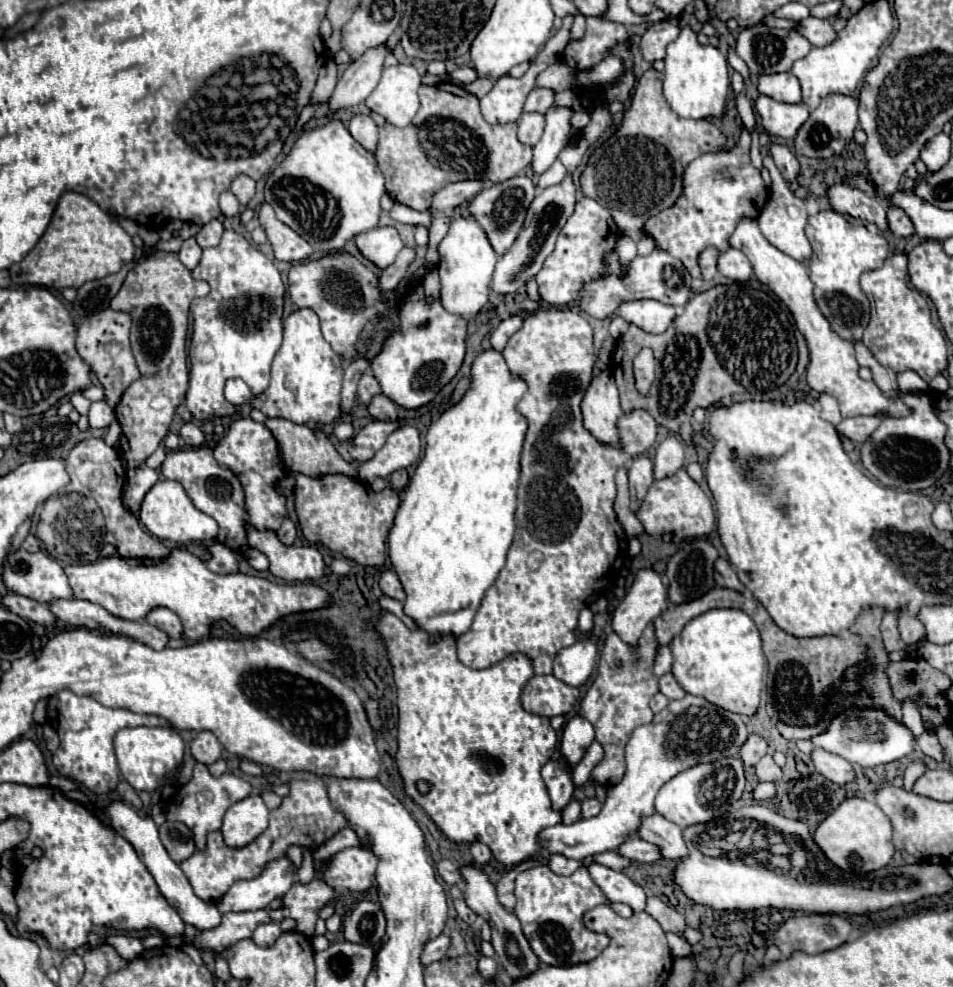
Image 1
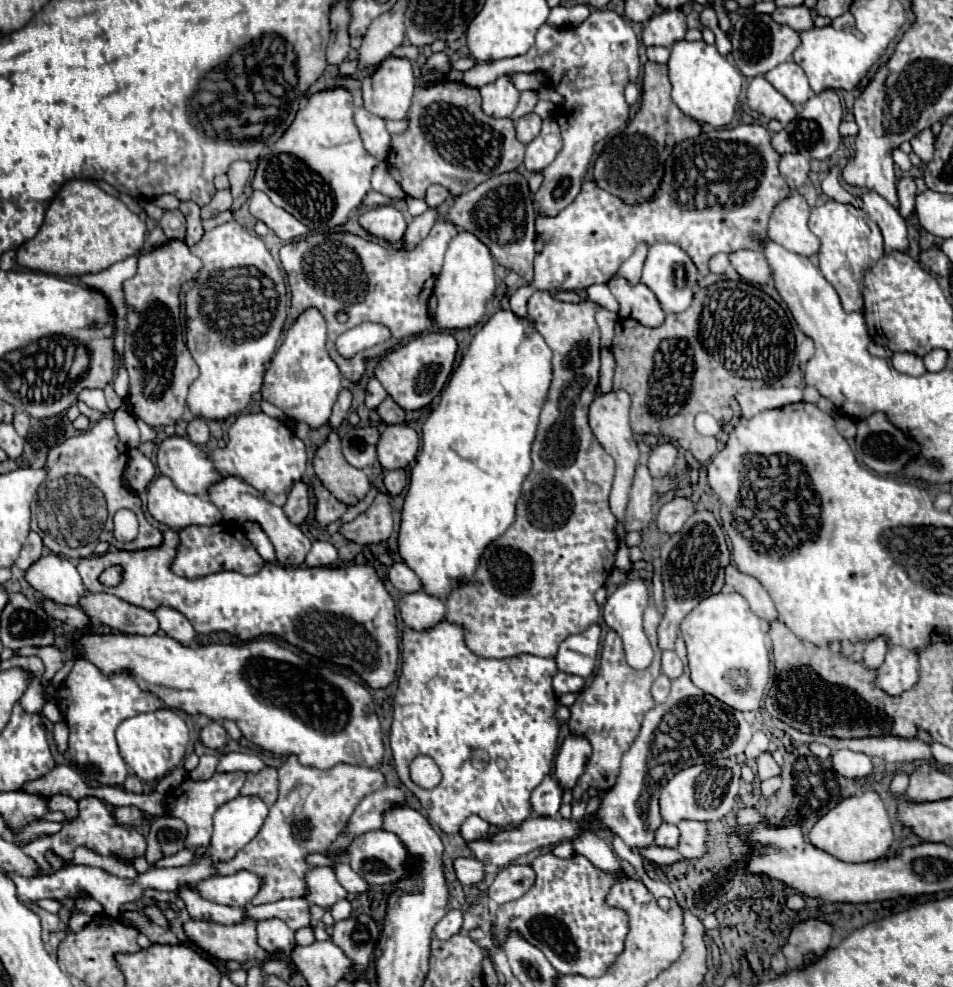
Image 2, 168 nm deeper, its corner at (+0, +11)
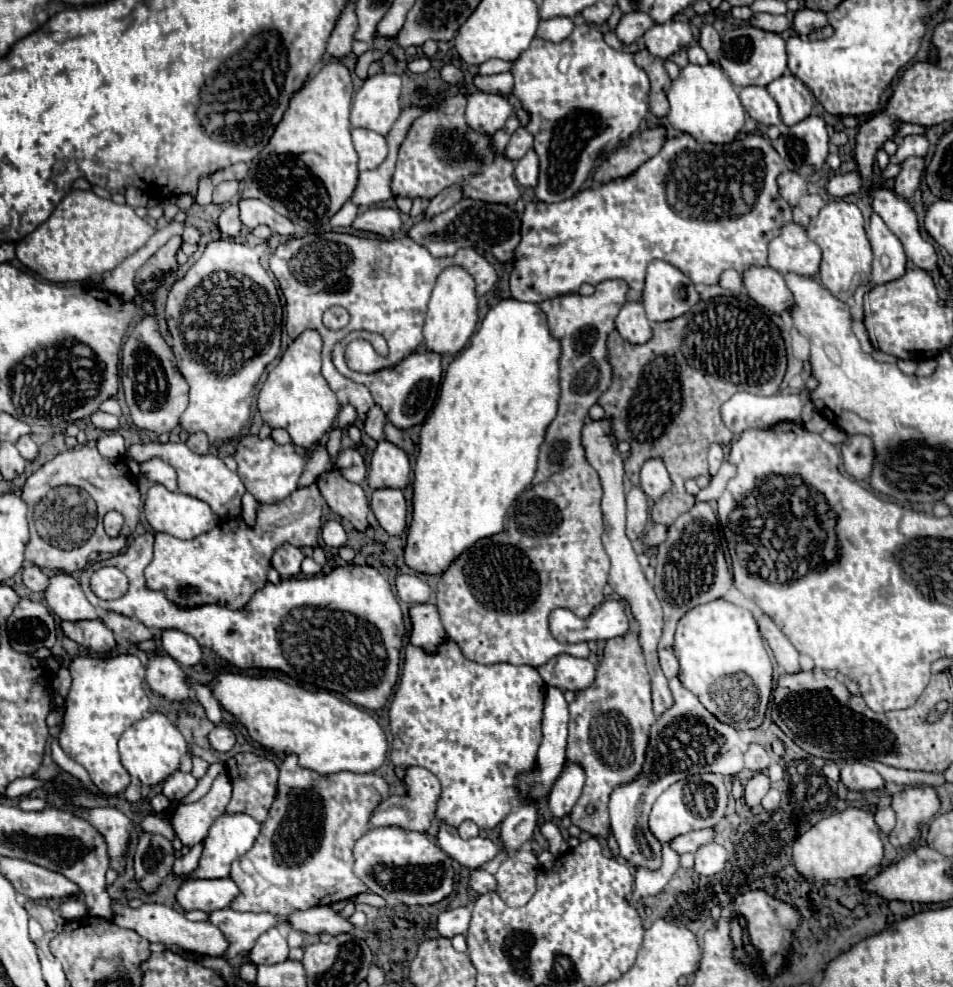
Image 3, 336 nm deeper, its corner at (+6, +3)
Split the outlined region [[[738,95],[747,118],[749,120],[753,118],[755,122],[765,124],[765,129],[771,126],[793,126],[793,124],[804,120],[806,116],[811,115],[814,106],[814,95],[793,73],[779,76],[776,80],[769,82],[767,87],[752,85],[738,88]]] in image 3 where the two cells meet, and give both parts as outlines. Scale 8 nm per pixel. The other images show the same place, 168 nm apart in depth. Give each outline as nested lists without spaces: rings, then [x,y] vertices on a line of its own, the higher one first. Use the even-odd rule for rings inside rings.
[[[792,73],[767,84],[767,92],[777,101],[783,125],[793,126],[812,114],[814,95]]]
[[[744,86],[738,88],[738,95],[749,120],[753,118],[755,122],[765,124],[765,129],[771,126],[783,126],[777,101],[767,92],[766,87]]]

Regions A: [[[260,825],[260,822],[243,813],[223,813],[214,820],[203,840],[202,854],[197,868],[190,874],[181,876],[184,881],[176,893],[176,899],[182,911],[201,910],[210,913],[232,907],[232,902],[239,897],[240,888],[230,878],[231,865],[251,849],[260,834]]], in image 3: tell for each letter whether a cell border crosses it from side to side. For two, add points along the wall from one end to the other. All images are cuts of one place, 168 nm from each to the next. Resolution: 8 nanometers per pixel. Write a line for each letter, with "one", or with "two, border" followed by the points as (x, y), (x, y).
A: two, border (229, 877), (195, 878), (184, 881)

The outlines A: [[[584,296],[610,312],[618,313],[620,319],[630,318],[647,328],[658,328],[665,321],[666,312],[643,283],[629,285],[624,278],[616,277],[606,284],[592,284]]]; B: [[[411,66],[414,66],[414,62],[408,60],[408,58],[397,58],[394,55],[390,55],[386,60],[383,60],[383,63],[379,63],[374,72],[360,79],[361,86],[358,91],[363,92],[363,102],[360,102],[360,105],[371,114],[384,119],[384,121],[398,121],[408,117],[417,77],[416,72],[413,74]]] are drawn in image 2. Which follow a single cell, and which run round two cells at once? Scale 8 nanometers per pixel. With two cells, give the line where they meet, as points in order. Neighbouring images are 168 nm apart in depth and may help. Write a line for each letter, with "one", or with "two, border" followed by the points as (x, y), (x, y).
A: two, border (607, 283), (606, 286), (618, 304), (618, 313)
B: one

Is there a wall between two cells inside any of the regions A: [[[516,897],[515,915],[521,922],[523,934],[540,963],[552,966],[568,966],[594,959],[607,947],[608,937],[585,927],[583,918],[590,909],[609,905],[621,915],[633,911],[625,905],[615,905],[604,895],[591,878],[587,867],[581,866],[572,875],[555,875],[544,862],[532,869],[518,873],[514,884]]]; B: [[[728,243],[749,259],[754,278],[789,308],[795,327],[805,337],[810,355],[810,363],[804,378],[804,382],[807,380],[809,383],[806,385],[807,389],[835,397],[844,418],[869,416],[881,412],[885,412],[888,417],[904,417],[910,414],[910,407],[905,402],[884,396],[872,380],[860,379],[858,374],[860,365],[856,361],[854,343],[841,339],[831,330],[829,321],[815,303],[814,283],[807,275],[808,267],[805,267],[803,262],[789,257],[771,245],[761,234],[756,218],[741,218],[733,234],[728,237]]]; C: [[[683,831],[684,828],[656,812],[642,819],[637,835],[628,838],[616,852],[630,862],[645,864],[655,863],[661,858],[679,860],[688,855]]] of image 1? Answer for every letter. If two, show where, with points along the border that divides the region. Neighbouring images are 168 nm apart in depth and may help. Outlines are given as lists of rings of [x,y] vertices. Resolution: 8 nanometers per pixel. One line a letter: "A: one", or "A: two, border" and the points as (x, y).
A: one
B: one
C: two, border (637, 835), (651, 842), (658, 849), (662, 857)

